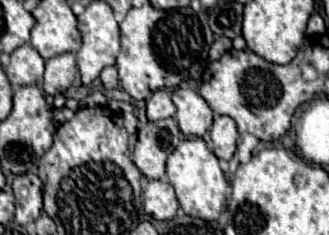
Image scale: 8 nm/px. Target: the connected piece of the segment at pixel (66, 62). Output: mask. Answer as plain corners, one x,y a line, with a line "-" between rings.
58,54
54,58
46,60
46,72
44,72
44,90
46,94
60,94
70,88
74,82
74,76
78,72
74,54

